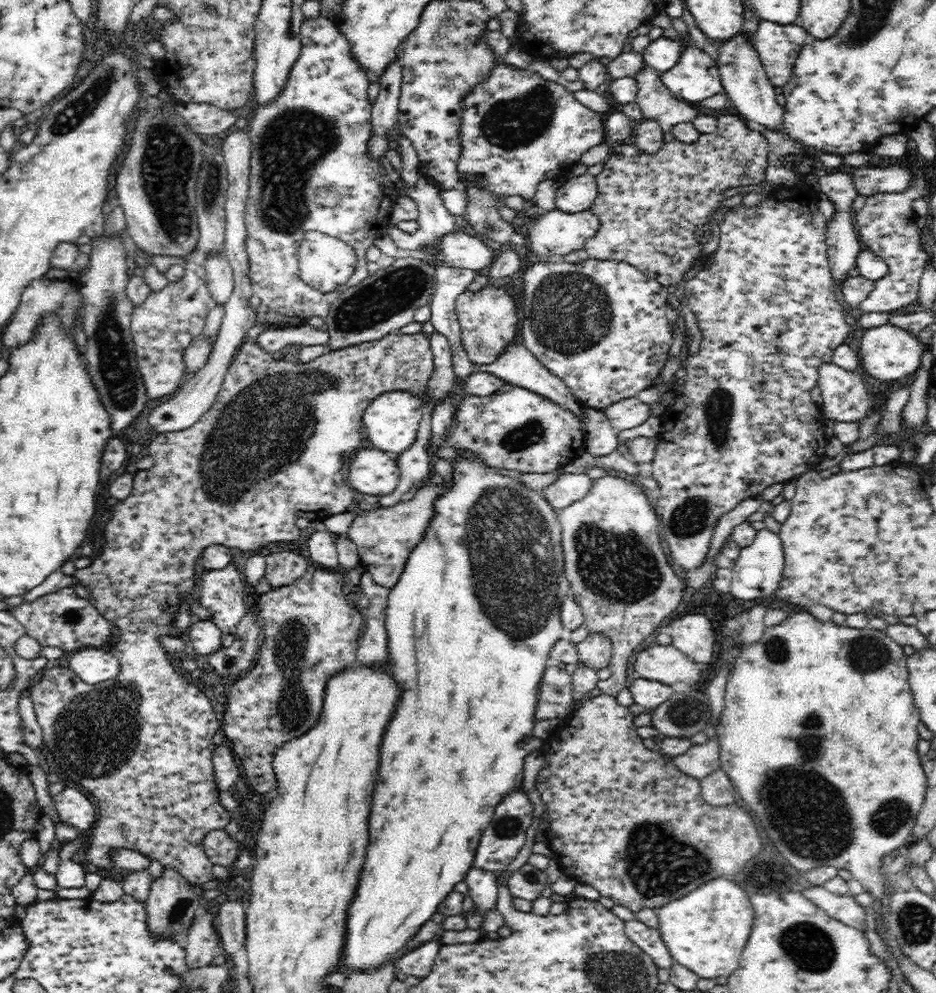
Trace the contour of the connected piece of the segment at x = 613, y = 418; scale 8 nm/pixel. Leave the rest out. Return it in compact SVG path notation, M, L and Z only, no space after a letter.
M636 397L619 400L608 405L604 412L617 431L628 430L642 424L650 417L651 405Z

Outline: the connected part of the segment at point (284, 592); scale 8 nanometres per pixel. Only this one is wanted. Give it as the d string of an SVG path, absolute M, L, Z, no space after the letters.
M316 564L308 566L304 576L289 586L274 589L258 599L258 615L262 618L260 646L254 666L240 675L232 685L225 712L220 721L221 732L232 747L234 756L240 758L246 780L253 789L264 794L275 791L278 786L272 762L276 750L314 727L323 710L326 684L332 676L346 668L358 665L360 628L364 624L364 613L343 592L346 574L340 575Z

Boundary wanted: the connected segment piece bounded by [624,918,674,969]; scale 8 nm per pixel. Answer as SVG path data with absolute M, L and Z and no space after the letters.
M636 918L626 921L624 928L626 936L650 958L653 958L659 968L670 969L670 966L674 964L674 959L668 947L662 942L657 929L646 926Z

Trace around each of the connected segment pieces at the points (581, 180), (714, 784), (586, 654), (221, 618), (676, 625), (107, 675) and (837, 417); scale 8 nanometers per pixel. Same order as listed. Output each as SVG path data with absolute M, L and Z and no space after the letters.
M590 174L583 176L566 176L555 194L555 208L562 212L575 213L589 210L598 194L595 177Z
M721 768L699 780L699 786L702 798L712 806L726 806L738 801L734 785Z
M589 633L589 636L577 645L577 662L600 670L608 667L612 652L612 642L608 636L604 633Z
M233 563L220 570L206 570L200 582L200 605L212 612L211 622L218 625L222 631L222 649L228 649L236 640L237 625L244 619L248 612L246 606L246 580L244 574L238 572Z
M685 612L666 625L662 631L672 637L671 646L701 664L702 667L712 662L716 636L706 616L698 612L690 612L690 614Z
M99 648L76 651L69 667L80 680L91 685L111 679L120 672L119 660L109 650Z
M830 362L822 363L818 367L818 375L817 386L819 386L822 394L820 409L824 419L834 420L835 422L859 422L866 415L866 411L871 407L872 402L858 372L850 372Z

